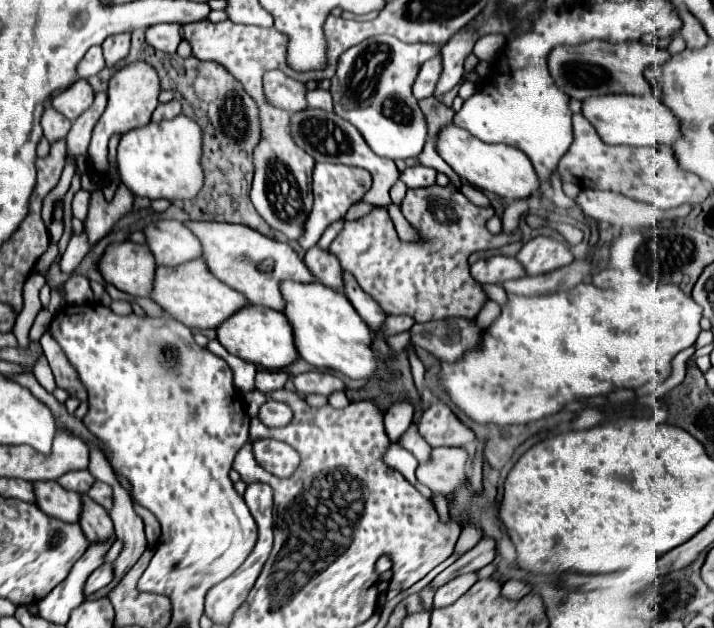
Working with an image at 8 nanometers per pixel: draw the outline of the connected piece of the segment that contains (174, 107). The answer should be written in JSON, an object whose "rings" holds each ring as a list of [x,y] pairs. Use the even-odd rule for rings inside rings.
{"rings":[[[171,100],[167,104],[159,104],[153,112],[153,122],[159,122],[159,120],[171,120],[175,118],[177,114],[181,112],[181,104],[177,100]]]}

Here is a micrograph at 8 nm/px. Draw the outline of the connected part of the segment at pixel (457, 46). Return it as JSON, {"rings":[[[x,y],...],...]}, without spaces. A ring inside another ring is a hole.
{"rings":[[[463,34],[463,38],[453,38],[447,46],[443,46],[443,70],[437,80],[433,96],[439,98],[441,94],[449,92],[453,86],[457,86],[463,78],[463,60],[473,50],[473,44],[481,38],[481,34]]]}

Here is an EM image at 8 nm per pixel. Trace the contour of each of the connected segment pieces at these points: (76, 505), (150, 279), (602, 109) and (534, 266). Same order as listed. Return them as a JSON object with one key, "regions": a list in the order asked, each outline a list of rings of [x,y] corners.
{"regions":[[[[35,482],[37,506],[47,514],[63,522],[79,522],[83,510],[83,496],[71,490],[63,490],[57,482]]],[[[111,244],[99,262],[103,278],[131,296],[149,296],[155,282],[155,258],[147,246]]],[[[613,94],[611,98],[587,98],[587,102],[583,102],[583,114],[607,144],[673,146],[681,138],[679,118],[663,102],[659,102],[659,98],[651,98],[651,96],[635,98],[629,94]]],[[[537,236],[525,242],[515,258],[523,264],[527,274],[545,274],[547,270],[557,270],[559,266],[571,264],[575,256],[565,242],[549,236]]]]}

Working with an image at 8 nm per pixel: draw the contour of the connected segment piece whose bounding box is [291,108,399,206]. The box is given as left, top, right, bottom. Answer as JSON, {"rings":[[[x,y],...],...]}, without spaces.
{"rings":[[[307,108],[307,110],[295,112],[291,116],[291,132],[293,132],[295,144],[301,146],[303,150],[307,150],[307,154],[311,154],[317,162],[335,162],[335,164],[359,166],[359,168],[369,170],[373,176],[373,186],[371,186],[369,194],[363,196],[365,204],[387,206],[387,204],[392,203],[391,198],[389,198],[389,190],[399,180],[399,170],[397,170],[395,162],[389,158],[377,156],[367,146],[367,142],[363,140],[363,136],[359,134],[359,130],[351,122],[347,122],[345,118],[339,118],[335,112]]]}

